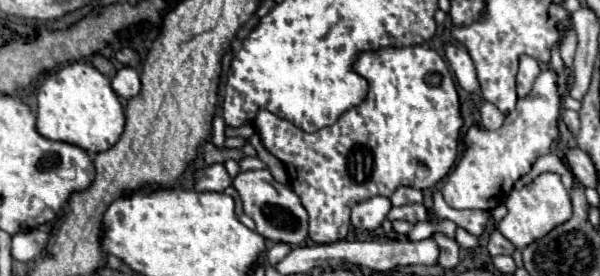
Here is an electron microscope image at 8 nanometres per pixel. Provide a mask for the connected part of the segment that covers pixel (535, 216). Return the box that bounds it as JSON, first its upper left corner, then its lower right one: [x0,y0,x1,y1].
[498,172,572,250]

